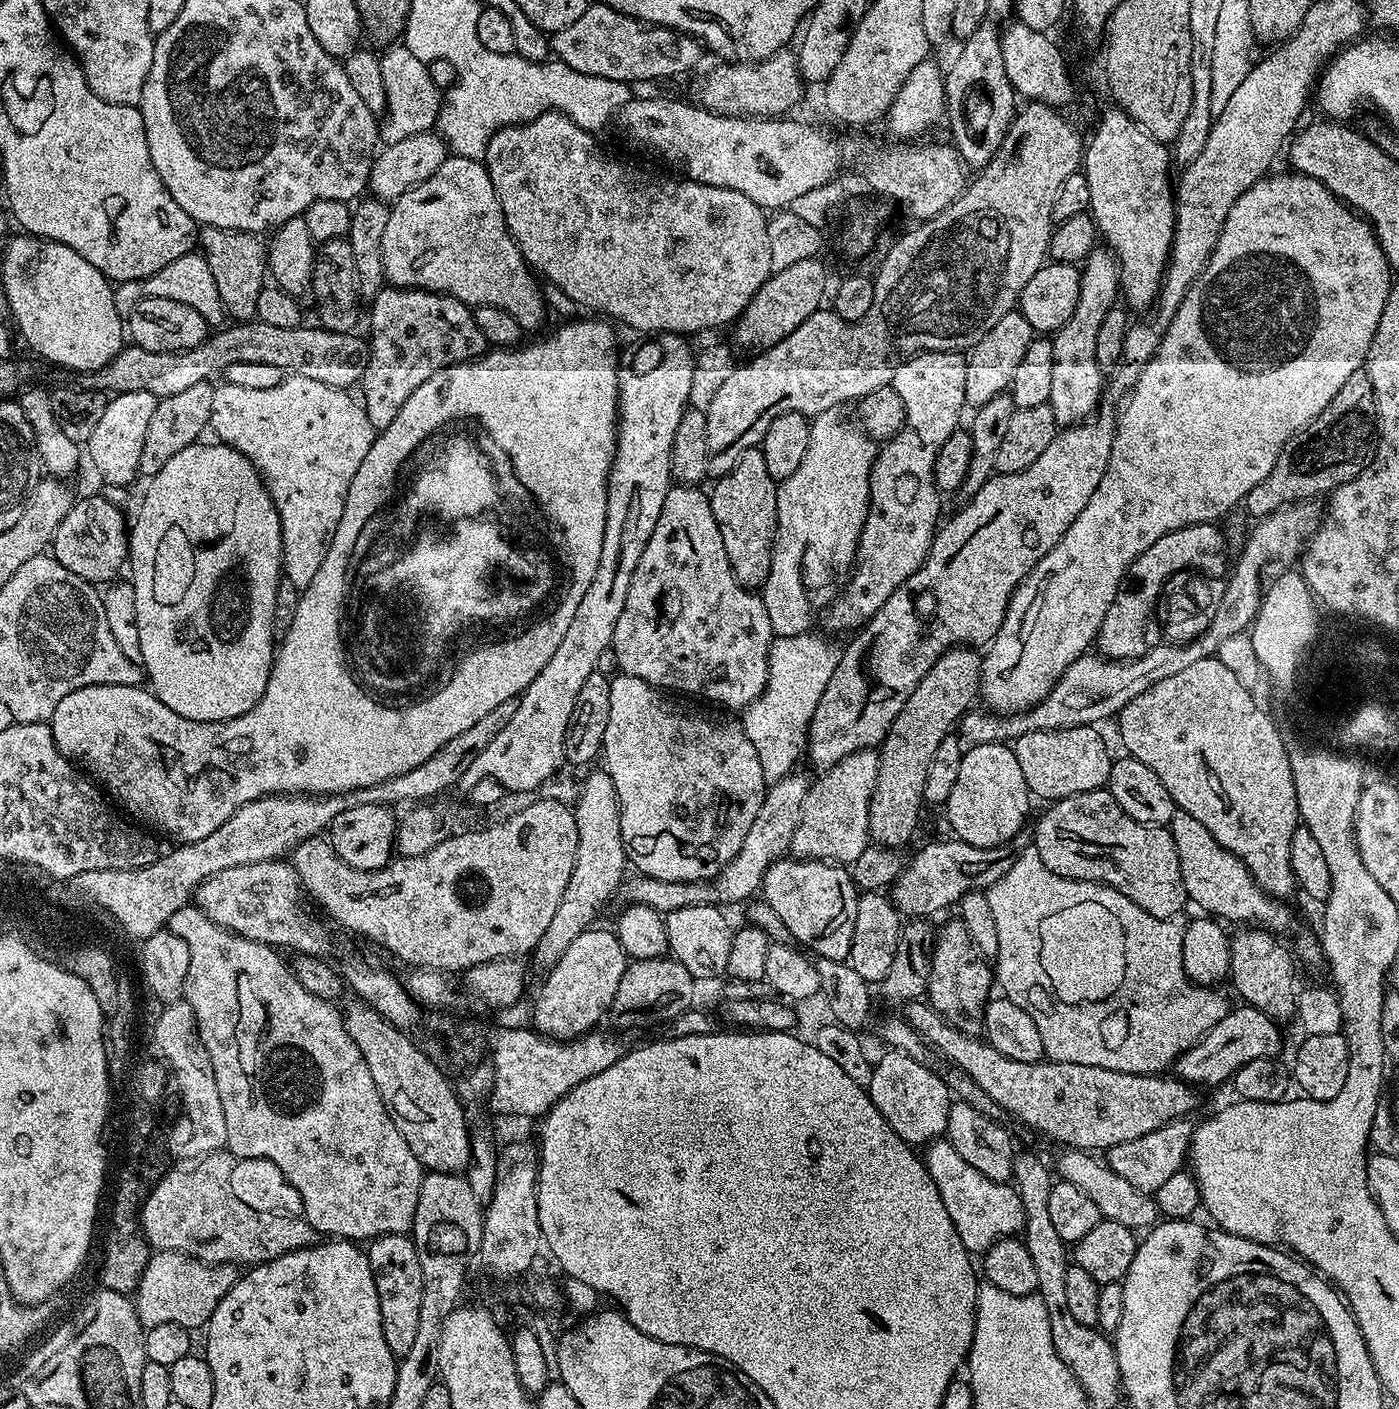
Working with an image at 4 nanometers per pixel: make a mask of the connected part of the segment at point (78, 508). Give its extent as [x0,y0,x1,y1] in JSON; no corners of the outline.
[50,494,130,584]

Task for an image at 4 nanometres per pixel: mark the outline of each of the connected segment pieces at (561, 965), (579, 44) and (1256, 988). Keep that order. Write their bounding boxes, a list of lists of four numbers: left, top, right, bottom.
[[531,926,630,1040],[551,2,702,86],[1230,926,1296,1022]]

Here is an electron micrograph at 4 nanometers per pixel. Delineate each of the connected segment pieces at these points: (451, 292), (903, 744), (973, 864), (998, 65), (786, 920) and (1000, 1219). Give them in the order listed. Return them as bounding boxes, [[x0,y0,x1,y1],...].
[[382,155,546,330],[868,646,981,850],[890,831,1030,918],[944,22,1018,166],[762,858,858,961],[922,1138,1023,1254]]

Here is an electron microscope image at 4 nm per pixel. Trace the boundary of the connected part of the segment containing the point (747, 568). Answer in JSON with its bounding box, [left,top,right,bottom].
[710,447,778,589]

